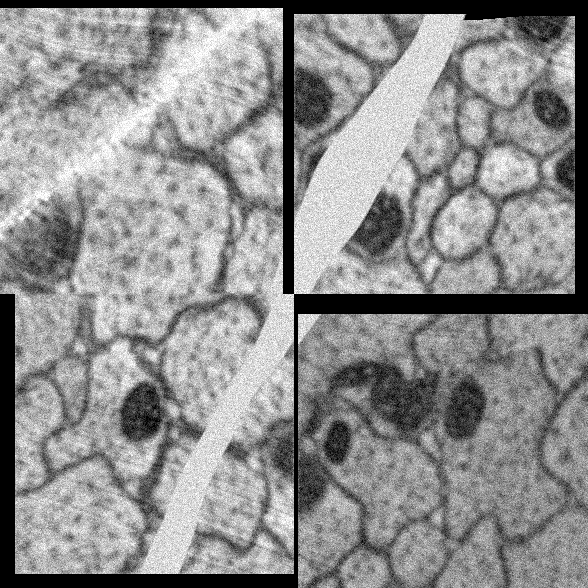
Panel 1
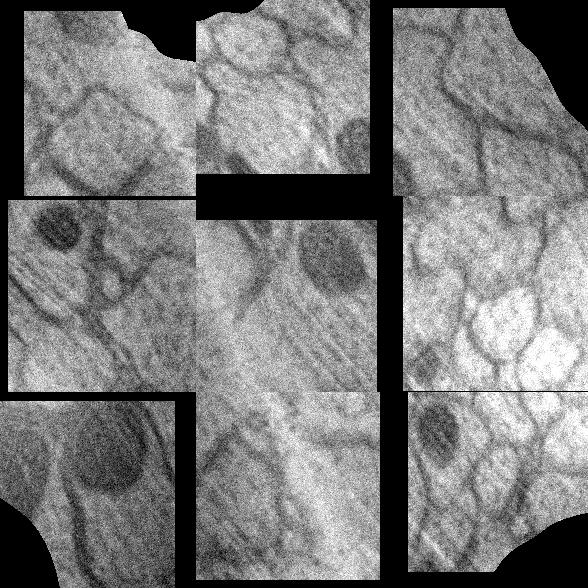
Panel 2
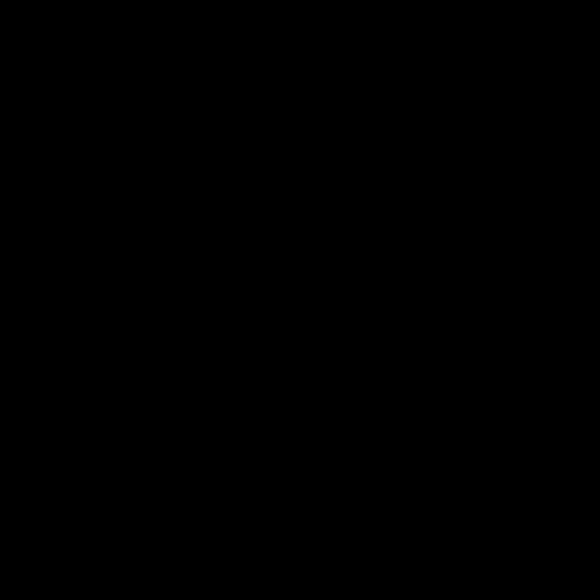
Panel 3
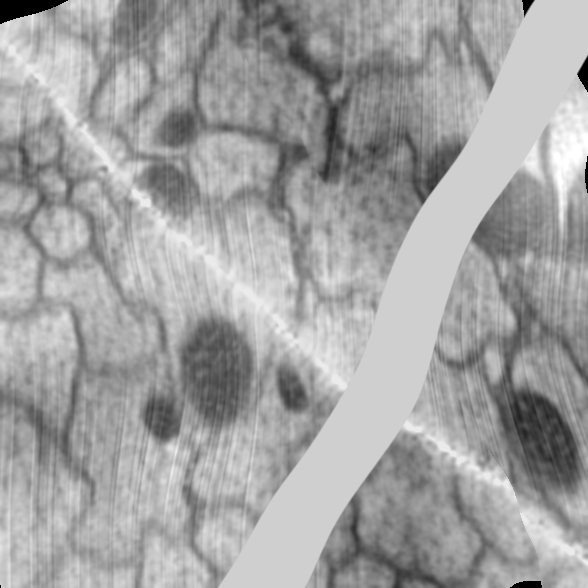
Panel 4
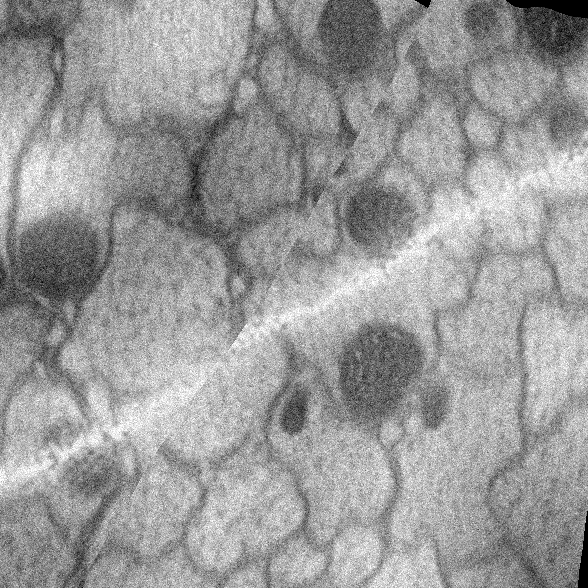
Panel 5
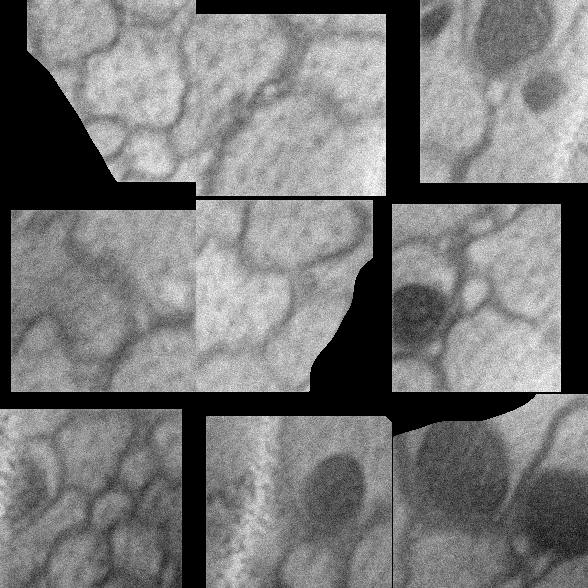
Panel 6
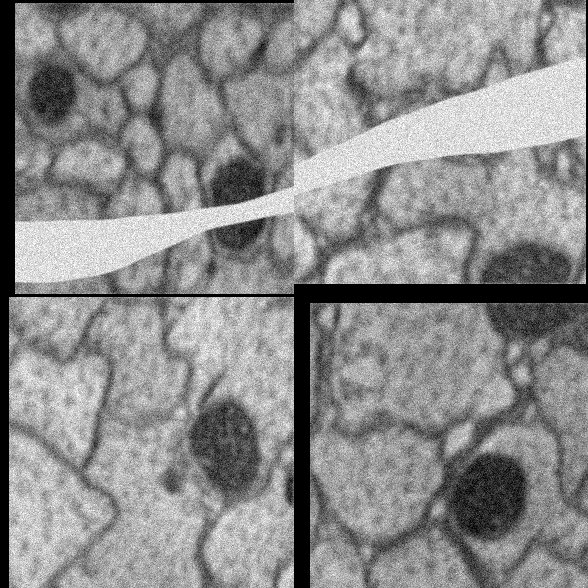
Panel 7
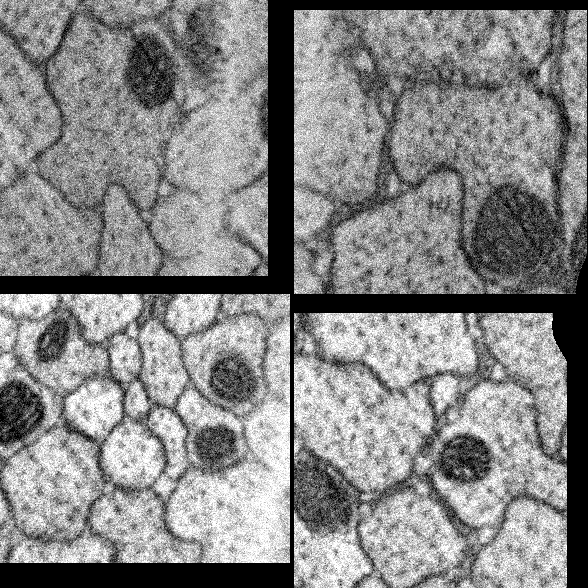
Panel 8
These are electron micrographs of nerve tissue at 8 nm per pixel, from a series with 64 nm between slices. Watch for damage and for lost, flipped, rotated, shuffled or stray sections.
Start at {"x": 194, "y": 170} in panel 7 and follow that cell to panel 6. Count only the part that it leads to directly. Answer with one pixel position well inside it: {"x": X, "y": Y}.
{"x": 70, "y": 512}

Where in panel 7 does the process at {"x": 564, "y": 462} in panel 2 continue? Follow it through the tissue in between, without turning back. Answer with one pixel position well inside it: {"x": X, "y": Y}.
{"x": 108, "y": 47}

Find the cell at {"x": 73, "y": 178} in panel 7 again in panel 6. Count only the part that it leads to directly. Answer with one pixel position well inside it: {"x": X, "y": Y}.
{"x": 136, "y": 551}

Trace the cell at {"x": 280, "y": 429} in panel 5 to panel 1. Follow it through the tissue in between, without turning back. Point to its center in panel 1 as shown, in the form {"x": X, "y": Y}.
{"x": 394, "y": 479}

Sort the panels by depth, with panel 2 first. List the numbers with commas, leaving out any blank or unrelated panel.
2, 8, 1, 4, 6, 5, 7

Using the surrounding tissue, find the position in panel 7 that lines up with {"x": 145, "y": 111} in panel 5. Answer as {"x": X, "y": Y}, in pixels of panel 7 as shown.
{"x": 442, "y": 67}

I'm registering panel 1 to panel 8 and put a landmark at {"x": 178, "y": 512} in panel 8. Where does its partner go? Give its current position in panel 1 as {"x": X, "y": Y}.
{"x": 414, "y": 288}

